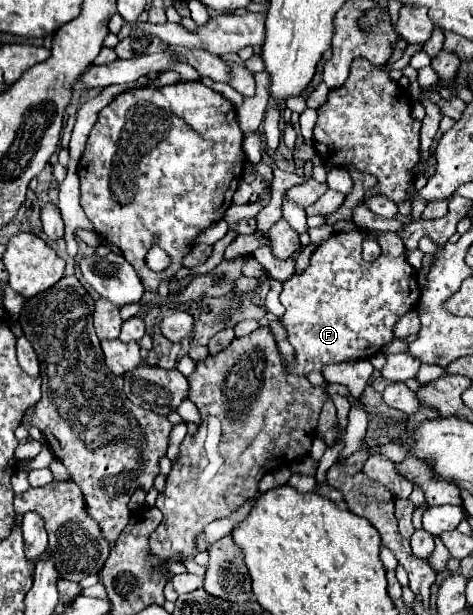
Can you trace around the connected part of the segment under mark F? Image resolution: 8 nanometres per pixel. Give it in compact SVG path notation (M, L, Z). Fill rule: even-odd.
M358 228L352 232L334 232L314 250L306 272L300 276L292 276L284 282L280 302L286 308L286 312L278 322L286 328L288 342L294 348L292 360L282 358L286 372L292 372L292 376L308 376L310 372L322 372L322 368L328 364L344 364L376 356L388 342L394 340L396 322L418 306L422 290L414 276L414 268L406 260L404 240L396 232L372 234L382 248L382 254L374 262L366 262L362 258L366 230Z

